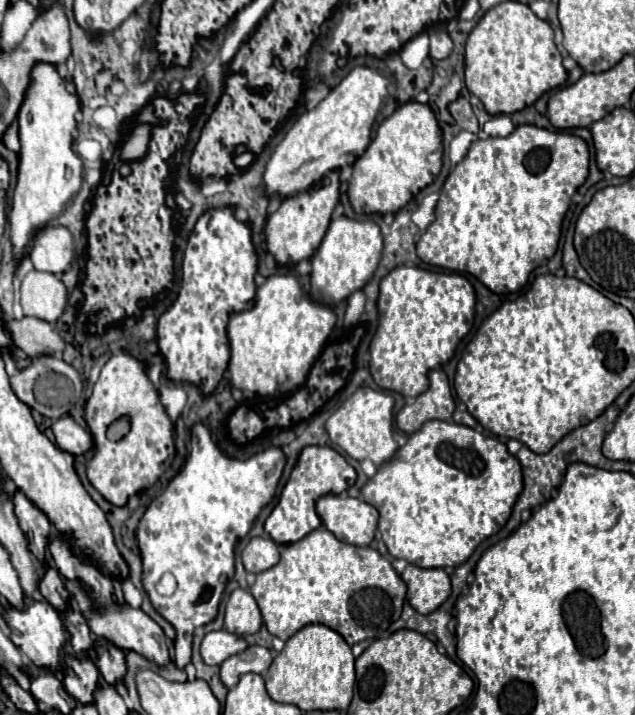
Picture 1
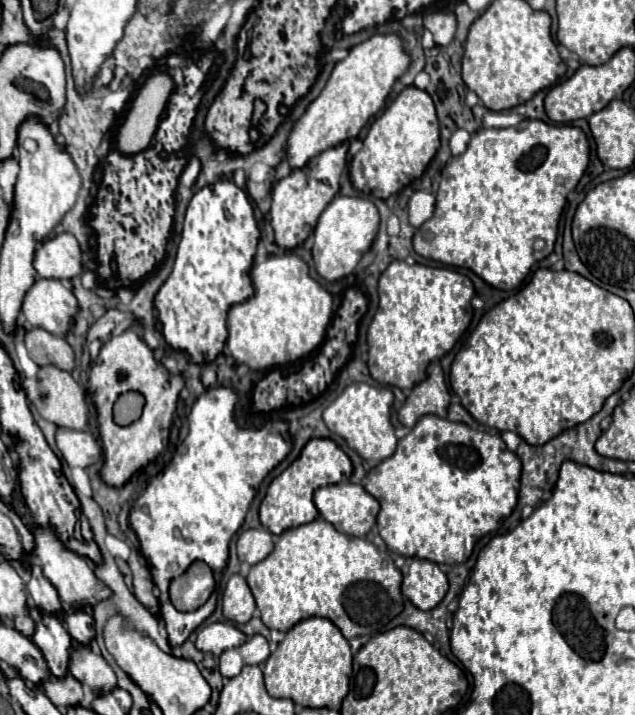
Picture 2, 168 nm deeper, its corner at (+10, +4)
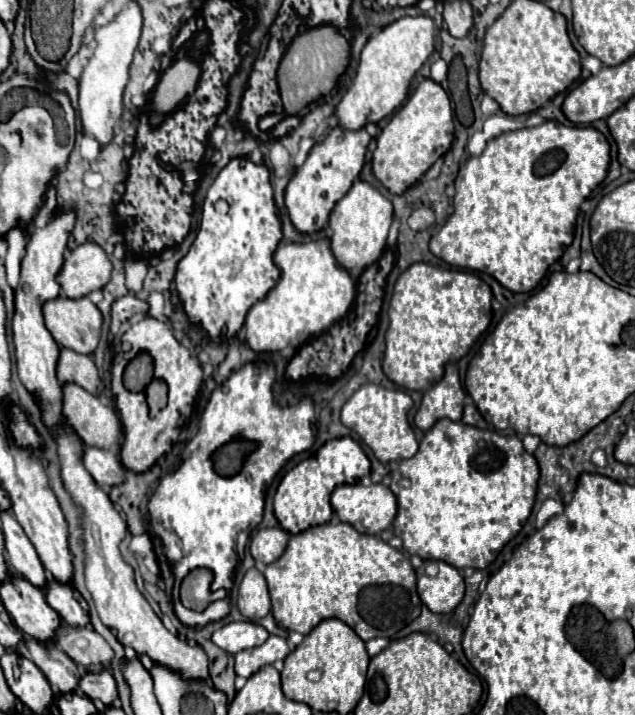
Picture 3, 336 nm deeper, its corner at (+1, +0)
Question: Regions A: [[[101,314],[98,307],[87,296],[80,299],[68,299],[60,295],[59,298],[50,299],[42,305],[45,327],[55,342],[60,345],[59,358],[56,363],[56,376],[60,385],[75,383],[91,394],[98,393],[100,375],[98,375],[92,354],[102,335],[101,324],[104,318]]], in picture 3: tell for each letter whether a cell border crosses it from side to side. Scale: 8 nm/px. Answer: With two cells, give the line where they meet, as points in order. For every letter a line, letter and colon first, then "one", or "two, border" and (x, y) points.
A: two, border (60, 347), (64, 346), (76, 352), (91, 354)

